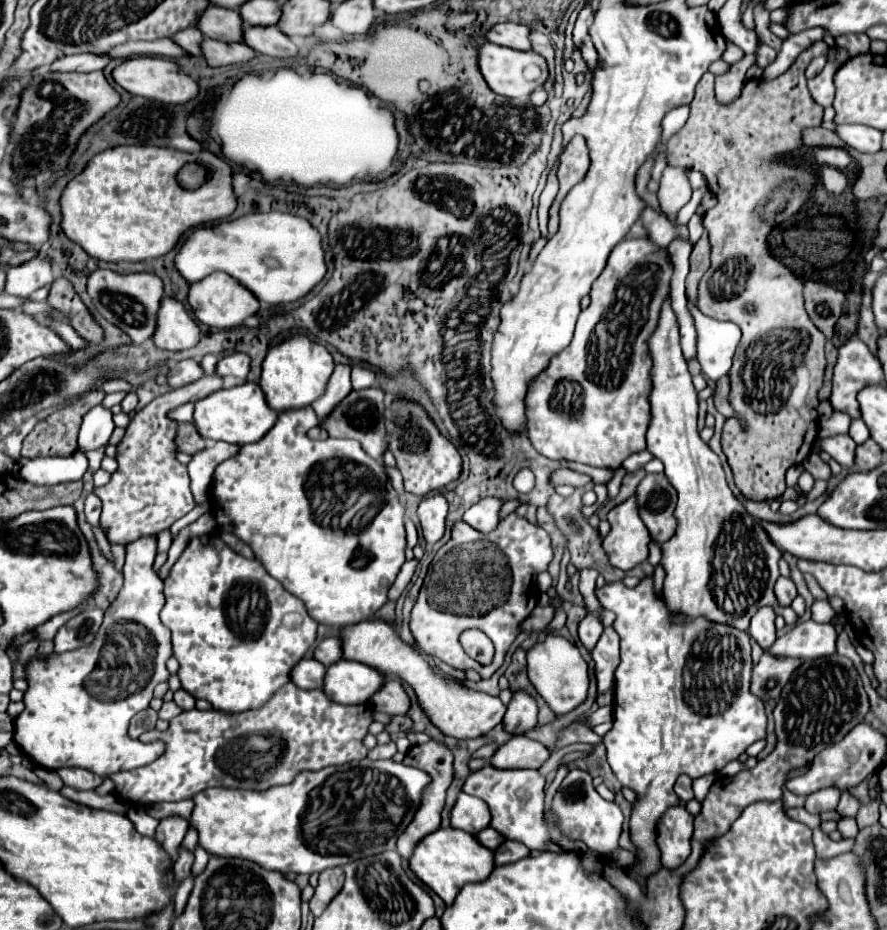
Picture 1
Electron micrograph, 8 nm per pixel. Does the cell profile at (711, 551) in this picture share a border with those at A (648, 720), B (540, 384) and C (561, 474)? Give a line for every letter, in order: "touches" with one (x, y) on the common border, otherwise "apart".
A: touches (700, 615)
B: touches (650, 372)
C: apart

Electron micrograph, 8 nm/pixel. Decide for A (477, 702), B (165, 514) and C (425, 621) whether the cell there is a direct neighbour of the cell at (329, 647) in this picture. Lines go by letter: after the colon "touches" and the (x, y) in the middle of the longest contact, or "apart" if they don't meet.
A: touches (341, 646)
B: apart
C: apart

